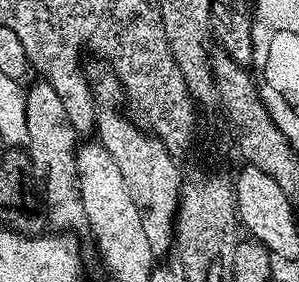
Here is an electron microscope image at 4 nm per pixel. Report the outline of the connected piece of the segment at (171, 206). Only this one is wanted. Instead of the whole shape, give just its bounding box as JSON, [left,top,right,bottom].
[93,70,181,258]

